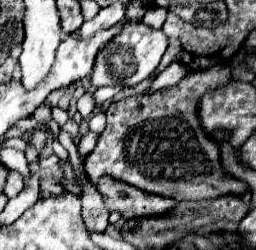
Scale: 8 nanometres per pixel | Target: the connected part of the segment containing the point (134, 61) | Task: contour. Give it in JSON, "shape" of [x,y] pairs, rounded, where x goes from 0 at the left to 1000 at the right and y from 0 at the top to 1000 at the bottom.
{"shape":[[[508,96],[477,144],[453,144],[398,208],[383,216],[383,264],[367,264],[367,288],[352,296],[352,336],[367,352],[383,344],[438,344],[438,336],[484,336],[523,344],[555,320],[570,320],[625,256],[641,208],[656,192],[656,152],[633,120],[602,120],[570,96]]]}

